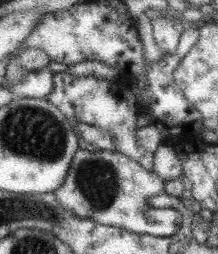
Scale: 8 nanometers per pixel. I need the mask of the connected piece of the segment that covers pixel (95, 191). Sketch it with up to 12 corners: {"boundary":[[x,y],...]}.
{"boundary":[[79,149],[57,202],[81,218],[168,237],[153,171],[117,151]]}

